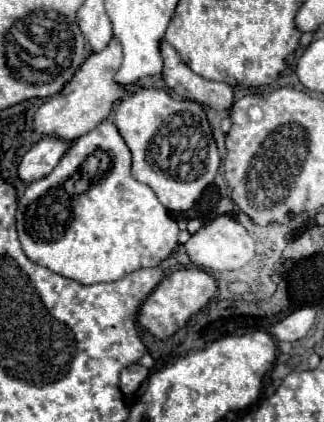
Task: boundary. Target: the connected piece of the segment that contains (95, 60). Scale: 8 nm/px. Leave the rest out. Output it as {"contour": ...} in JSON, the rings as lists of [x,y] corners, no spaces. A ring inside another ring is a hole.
{"contour":[[[111,40],[109,46],[97,54],[91,54],[83,66],[75,72],[67,86],[51,96],[35,114],[33,114],[33,132],[43,136],[55,136],[59,140],[77,140],[83,134],[89,134],[101,120],[105,120],[113,108],[113,102],[125,96],[125,88],[113,80],[115,72],[121,66],[121,46],[117,40]]]}

